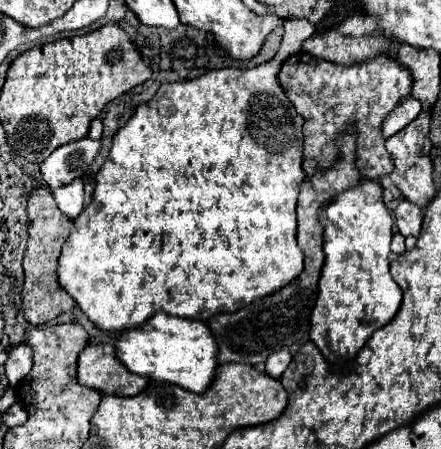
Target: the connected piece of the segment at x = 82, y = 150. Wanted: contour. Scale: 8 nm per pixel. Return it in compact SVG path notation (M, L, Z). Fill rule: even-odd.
M83 138L57 148L43 164L41 174L49 188L61 188L81 178L101 150L101 140Z

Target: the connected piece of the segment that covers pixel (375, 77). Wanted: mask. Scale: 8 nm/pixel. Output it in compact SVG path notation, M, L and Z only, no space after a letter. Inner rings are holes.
M295 54L281 66L279 72L281 88L285 90L287 98L293 102L295 110L303 116L303 170L307 176L313 176L313 170L317 168L329 168L337 160L337 148L331 144L333 138L341 134L341 130L355 126L357 128L357 168L363 174L363 178L375 180L383 174L391 172L391 156L385 150L385 136L381 134L381 124L385 116L397 106L397 102L411 94L413 79L407 68L391 60L387 54L381 54L365 64L355 66L341 66L333 62L303 62L303 54Z

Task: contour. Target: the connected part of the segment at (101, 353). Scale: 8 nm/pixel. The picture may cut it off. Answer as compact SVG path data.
M89 344L79 354L77 376L83 386L115 396L137 396L149 384L149 378L129 372L117 360L113 344Z

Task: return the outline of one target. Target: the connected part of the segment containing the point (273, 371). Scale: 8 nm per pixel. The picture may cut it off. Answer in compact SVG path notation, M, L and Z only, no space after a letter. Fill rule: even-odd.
M277 350L277 352L273 352L273 354L267 358L267 362L265 362L267 374L273 376L273 378L279 378L279 376L285 372L285 368L289 366L289 362L291 362L289 350Z

